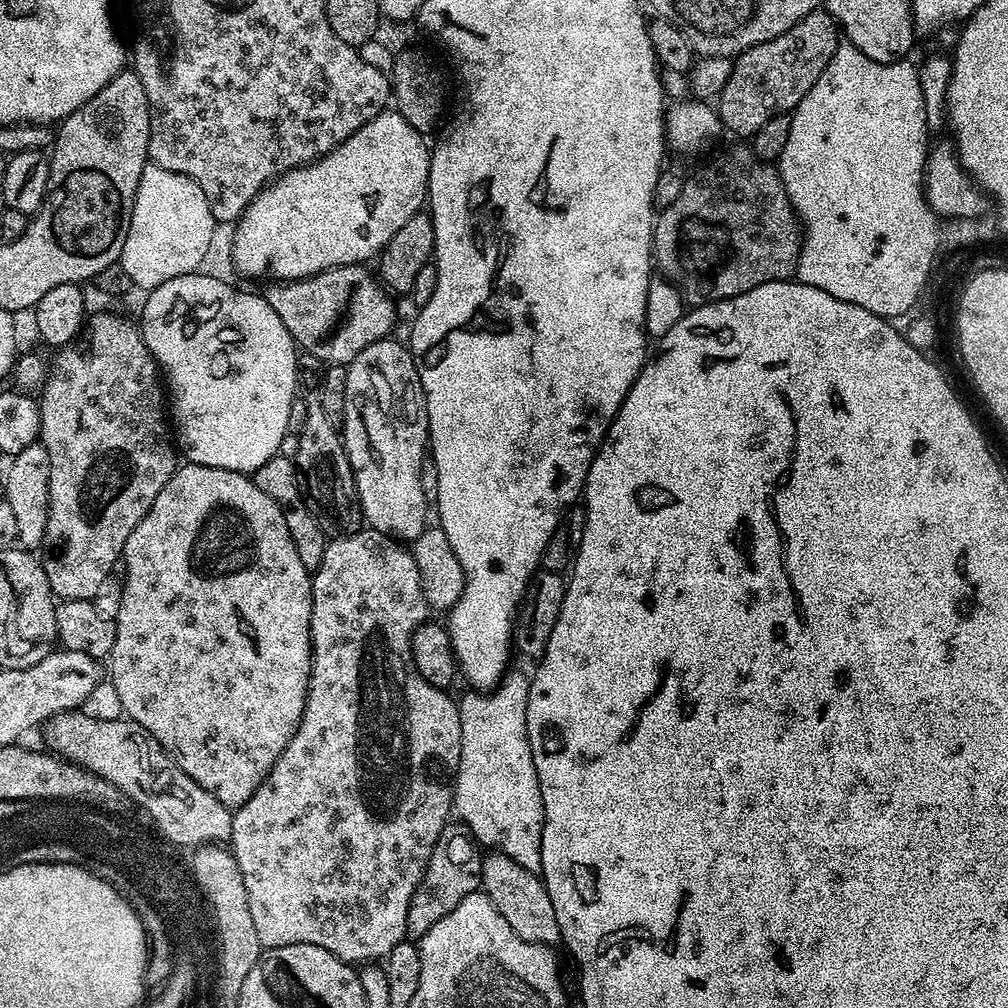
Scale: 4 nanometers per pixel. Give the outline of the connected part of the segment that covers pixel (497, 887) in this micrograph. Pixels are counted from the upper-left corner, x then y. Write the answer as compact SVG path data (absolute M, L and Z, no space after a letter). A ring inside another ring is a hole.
M492 850L482 859L482 890L494 902L498 914L510 922L510 930L526 942L556 946L561 943L558 914L554 914L554 902L546 890L543 879L537 873L518 866L506 854Z

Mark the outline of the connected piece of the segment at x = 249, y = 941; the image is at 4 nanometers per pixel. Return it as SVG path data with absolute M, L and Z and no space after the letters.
M205 844L195 849L196 876L204 884L204 892L212 896L216 904L216 916L220 916L220 936L224 936L224 984L242 984L246 974L260 960L262 945L258 930L254 930L254 918L250 918L250 902L246 886L242 882L242 870L238 870L236 857L227 847L218 844Z

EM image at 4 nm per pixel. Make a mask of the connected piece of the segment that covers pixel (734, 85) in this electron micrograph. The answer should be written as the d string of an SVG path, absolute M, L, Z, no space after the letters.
M817 10L806 14L806 18L790 26L790 30L778 34L778 38L755 44L735 57L729 80L718 95L718 113L723 127L736 136L751 138L770 118L795 110L842 43L836 24L837 17Z

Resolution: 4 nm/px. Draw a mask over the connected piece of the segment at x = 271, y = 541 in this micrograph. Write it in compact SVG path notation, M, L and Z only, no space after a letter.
M181 463L176 473L162 486L162 494L154 498L154 506L134 526L122 557L122 568L128 571L124 580L124 593L120 596L120 605L114 611L116 637L112 647L112 688L116 691L116 700L124 707L123 715L140 727L147 735L155 738L163 746L168 757L178 767L190 774L202 790L214 794L218 802L235 810L245 804L262 786L278 758L286 750L290 738L300 725L300 719L308 697L308 676L312 672L312 578L298 559L298 550L294 550L294 538L286 526L284 509L262 494L251 478L242 472L231 472L214 466Z

